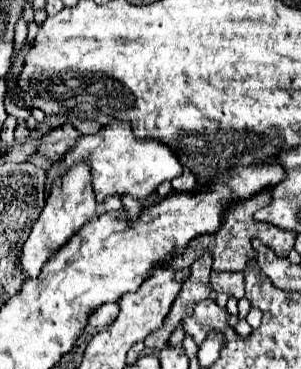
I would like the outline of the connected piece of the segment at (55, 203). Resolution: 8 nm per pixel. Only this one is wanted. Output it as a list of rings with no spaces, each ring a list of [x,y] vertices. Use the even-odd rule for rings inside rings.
[[[79,163],[67,169],[65,175],[57,177],[51,185],[51,193],[47,197],[47,203],[39,215],[39,221],[33,225],[29,239],[23,245],[23,253],[21,253],[21,265],[23,271],[27,273],[27,277],[37,277],[41,273],[43,263],[47,261],[47,257],[57,251],[59,247],[63,247],[71,235],[75,235],[91,217],[103,213],[103,209],[107,209],[109,205],[97,205],[95,201],[95,193],[91,187],[91,167],[87,163]]]

